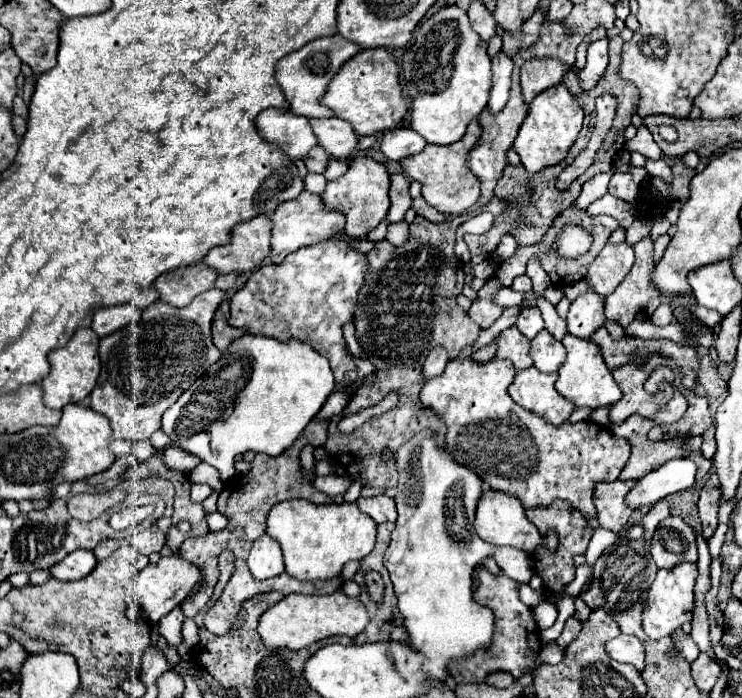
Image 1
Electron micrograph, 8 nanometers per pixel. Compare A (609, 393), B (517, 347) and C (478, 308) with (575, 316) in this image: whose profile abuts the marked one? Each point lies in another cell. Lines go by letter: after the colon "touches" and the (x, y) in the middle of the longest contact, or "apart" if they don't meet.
A: touches (578, 336)
B: apart
C: apart

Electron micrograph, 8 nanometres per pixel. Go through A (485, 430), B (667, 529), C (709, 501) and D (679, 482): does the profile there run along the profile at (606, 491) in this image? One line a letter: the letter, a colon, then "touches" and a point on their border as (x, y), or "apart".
A: touches (593, 492)
B: apart
C: apart
D: touches (626, 495)

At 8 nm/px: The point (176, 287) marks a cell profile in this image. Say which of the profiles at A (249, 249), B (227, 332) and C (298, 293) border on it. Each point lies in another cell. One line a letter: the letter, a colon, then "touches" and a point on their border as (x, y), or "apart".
A: touches (210, 266)
B: apart
C: apart

